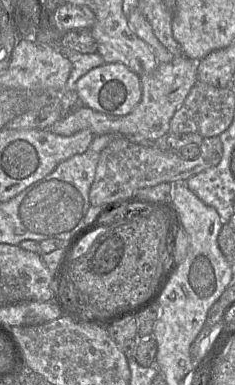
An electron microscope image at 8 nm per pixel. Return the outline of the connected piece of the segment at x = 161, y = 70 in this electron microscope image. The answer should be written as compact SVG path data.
M184 55L174 56L174 59L171 62L159 64L153 73L139 76L141 81L142 97L139 104L129 114L124 116L108 115L83 106L76 112L70 113L54 123L49 129L40 130L49 130L57 135L70 136L81 130L88 129L94 134L94 136L105 134L122 134L141 135L150 140L165 139L169 132L171 118L176 110L183 104L190 90L197 81L197 68L198 61L193 61Z

